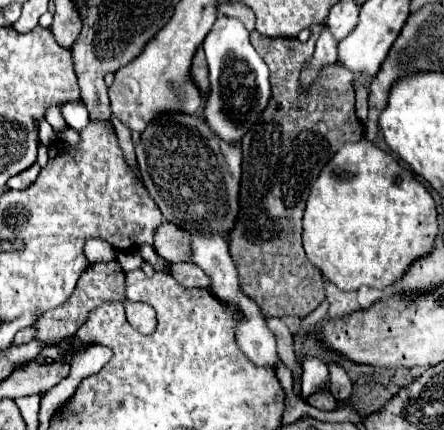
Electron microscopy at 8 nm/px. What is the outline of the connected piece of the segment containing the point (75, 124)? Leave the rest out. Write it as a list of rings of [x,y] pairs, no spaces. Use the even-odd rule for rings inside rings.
[[[82,100],[66,102],[66,104],[60,106],[60,110],[62,110],[62,118],[66,120],[66,124],[68,124],[70,128],[78,130],[78,132],[90,122],[90,118],[88,118],[88,110],[86,110],[86,106],[82,104]]]

